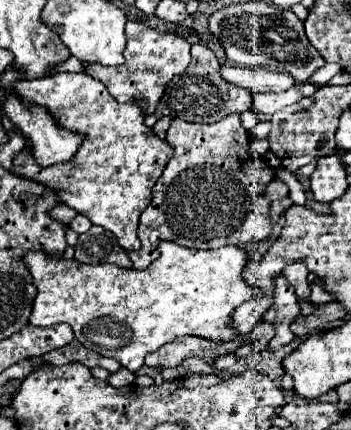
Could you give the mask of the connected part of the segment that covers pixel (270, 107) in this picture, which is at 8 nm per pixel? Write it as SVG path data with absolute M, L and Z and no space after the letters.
M296 84L296 86L292 86L290 90L280 92L280 94L254 94L252 110L254 110L256 114L260 114L260 112L262 112L262 114L274 114L274 112L278 112L278 110L290 106L290 104L296 104L296 102L302 98L298 86L300 86L300 84Z

